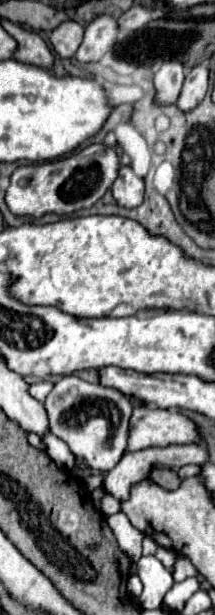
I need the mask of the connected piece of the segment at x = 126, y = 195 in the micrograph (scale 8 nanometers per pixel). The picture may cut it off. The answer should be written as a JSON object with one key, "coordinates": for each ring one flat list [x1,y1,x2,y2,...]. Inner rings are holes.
{"coordinates":[[121,166,111,192,119,206,137,208,143,202,143,180,131,170,131,166]]}

